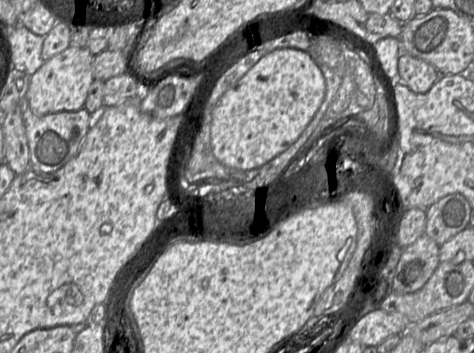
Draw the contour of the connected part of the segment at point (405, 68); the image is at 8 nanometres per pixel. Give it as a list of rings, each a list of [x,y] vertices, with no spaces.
[[[402,54],[398,60],[400,81],[414,93],[428,92],[438,80],[438,71],[428,62],[410,54]]]

